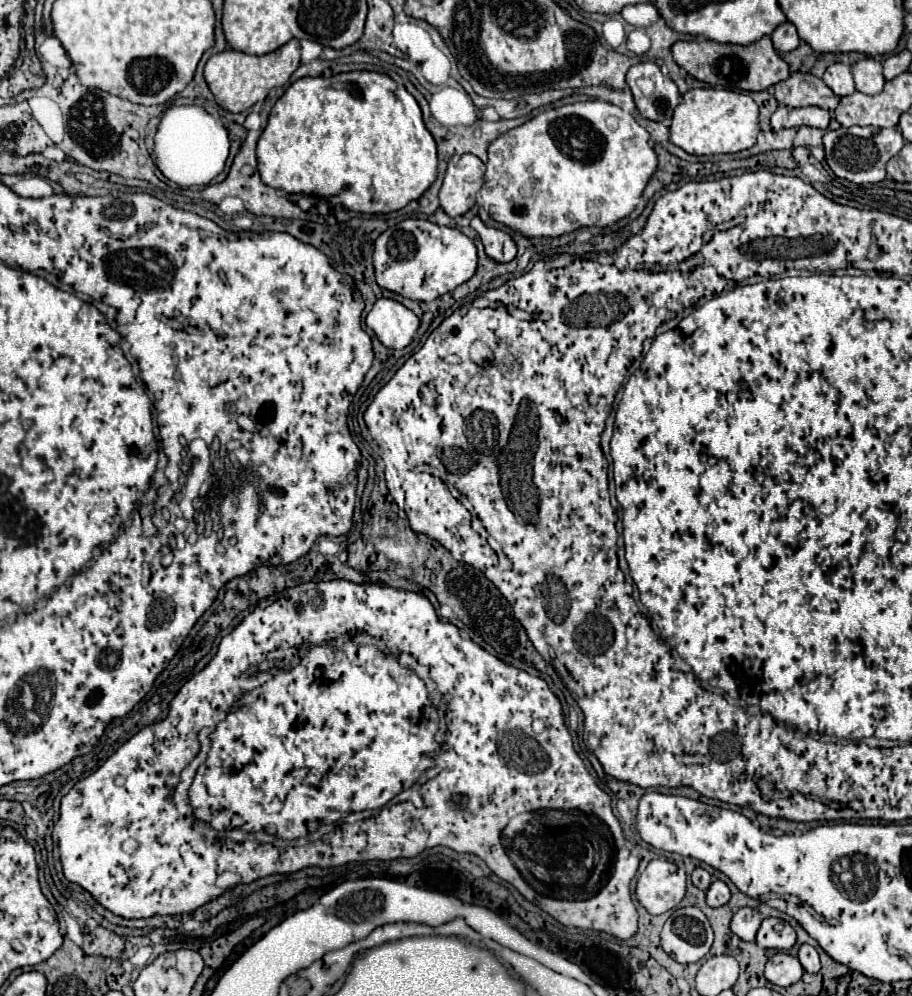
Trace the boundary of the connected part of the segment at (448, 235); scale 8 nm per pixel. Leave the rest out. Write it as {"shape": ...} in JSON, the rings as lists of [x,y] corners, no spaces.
{"shape":[[[408,218],[388,228],[374,242],[374,270],[380,288],[396,292],[410,300],[436,300],[468,282],[478,266],[476,246],[456,228],[432,224],[428,220]]]}

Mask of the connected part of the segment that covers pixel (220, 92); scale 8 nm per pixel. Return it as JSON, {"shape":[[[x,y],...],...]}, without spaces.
{"shape":[[[292,38],[288,44],[280,46],[278,50],[270,54],[262,54],[262,56],[244,54],[232,48],[212,54],[206,62],[204,78],[216,98],[216,104],[236,114],[236,112],[244,112],[252,108],[256,102],[262,102],[272,88],[284,86],[298,66],[300,66],[300,42]]]}

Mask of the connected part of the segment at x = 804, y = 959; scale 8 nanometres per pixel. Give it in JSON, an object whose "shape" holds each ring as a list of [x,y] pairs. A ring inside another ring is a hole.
{"shape":[[[802,944],[800,952],[798,952],[798,958],[800,958],[800,964],[804,966],[806,972],[818,974],[818,970],[820,970],[820,958],[818,958],[818,952],[816,952],[814,946]]]}

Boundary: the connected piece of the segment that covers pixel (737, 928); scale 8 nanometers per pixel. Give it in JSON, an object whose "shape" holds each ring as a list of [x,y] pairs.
{"shape":[[[740,908],[734,914],[734,918],[732,918],[730,930],[738,938],[742,938],[744,942],[754,942],[760,924],[762,924],[762,916],[760,916],[758,910],[754,910],[754,908]]]}

